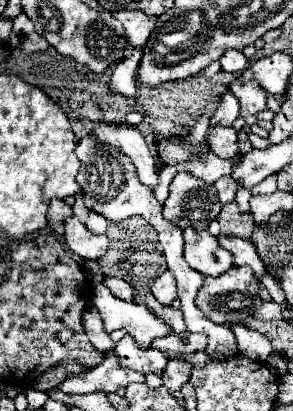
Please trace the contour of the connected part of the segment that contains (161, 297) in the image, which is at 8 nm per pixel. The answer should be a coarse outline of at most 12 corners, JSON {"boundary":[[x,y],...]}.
{"boundary":[[168,270],[152,284],[164,306],[177,298],[176,281]]}

